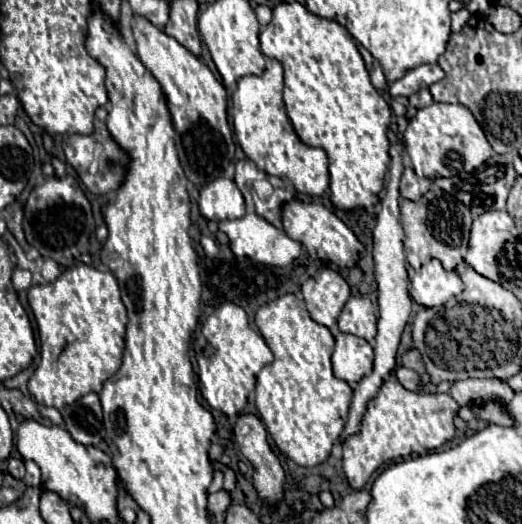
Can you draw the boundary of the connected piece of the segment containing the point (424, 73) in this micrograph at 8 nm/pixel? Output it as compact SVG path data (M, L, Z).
M423 64L419 68L409 70L401 80L395 80L389 86L389 94L395 96L411 96L419 92L421 88L429 88L431 84L439 82L445 76L445 72L437 64Z

